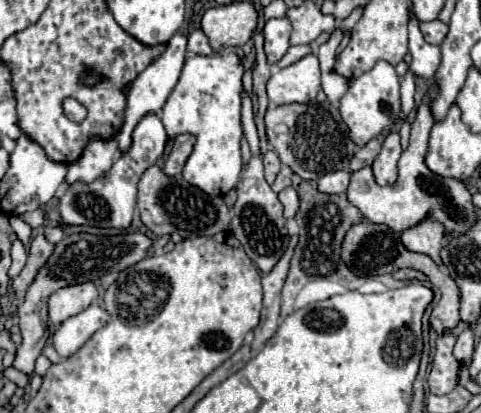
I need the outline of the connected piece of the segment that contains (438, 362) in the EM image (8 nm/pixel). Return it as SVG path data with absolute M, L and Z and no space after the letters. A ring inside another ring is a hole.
M442 334L436 342L436 356L434 356L434 368L428 376L428 388L432 394L448 394L458 384L458 368L460 362L452 356L456 338L452 334Z

